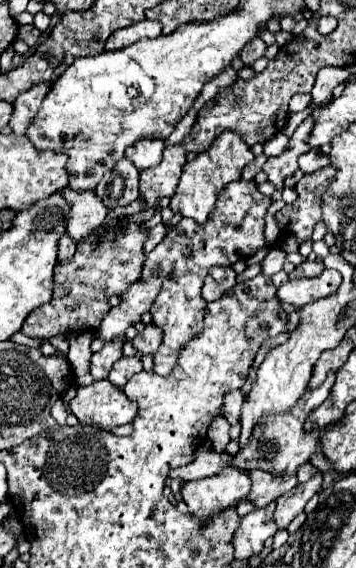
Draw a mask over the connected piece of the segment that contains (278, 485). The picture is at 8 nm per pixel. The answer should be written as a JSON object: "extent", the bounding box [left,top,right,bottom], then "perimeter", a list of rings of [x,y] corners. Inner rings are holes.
{"extent":[243,470,297,508],"perimeter":[[[251,470],[249,472],[251,478],[251,492],[249,496],[243,498],[249,500],[255,508],[263,508],[265,504],[277,500],[277,496],[289,492],[289,488],[293,488],[297,484],[295,476],[273,476],[269,472],[261,472],[261,470]]]}

